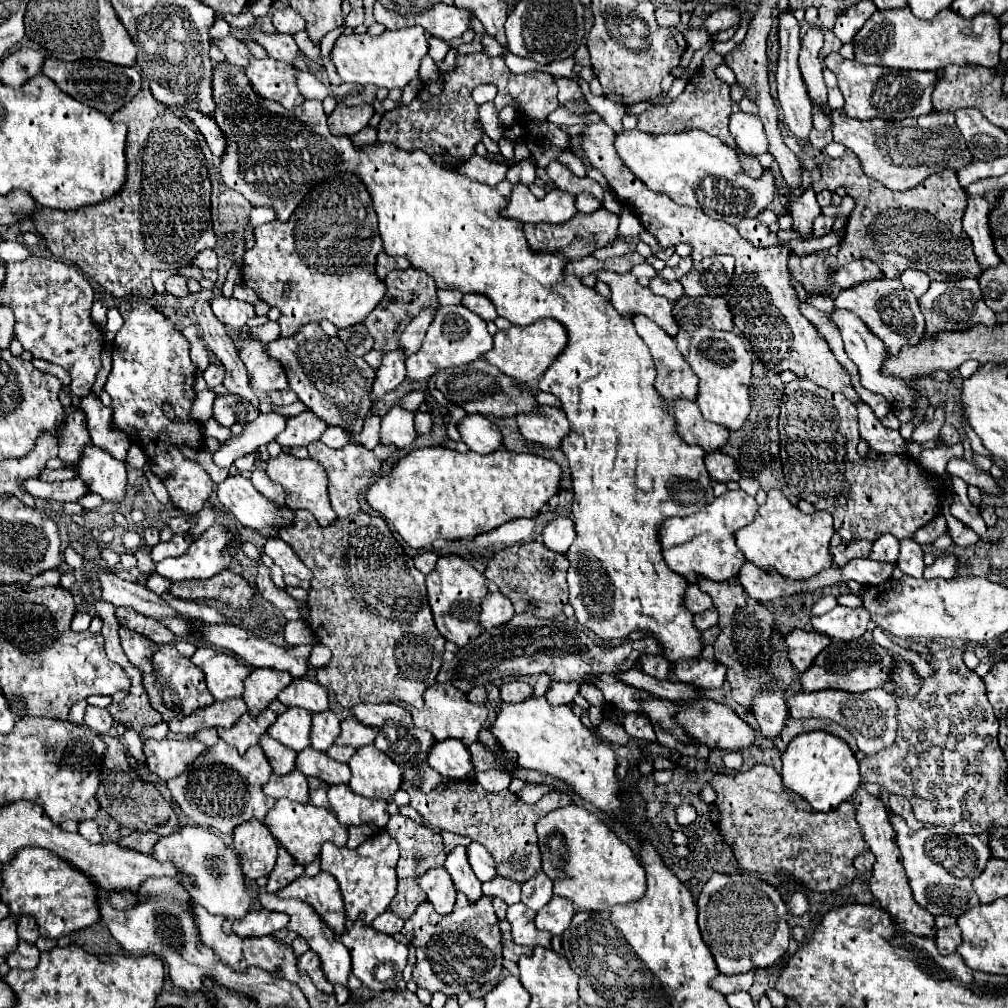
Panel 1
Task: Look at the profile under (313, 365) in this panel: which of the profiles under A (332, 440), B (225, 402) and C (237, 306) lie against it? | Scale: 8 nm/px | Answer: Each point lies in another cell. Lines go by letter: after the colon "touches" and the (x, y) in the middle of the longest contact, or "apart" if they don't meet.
A: touches (343, 430)
B: apart
C: apart

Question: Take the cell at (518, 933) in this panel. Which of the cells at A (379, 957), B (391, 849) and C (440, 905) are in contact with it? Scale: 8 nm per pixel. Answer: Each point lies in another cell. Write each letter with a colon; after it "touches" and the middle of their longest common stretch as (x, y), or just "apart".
A: apart
B: apart
C: apart

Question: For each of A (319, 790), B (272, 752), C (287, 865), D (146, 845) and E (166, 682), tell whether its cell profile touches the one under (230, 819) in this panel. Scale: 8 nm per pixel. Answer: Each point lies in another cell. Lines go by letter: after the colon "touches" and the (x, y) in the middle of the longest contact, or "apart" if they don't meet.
A: apart
B: touches (266, 757)
C: apart
D: apart
E: apart

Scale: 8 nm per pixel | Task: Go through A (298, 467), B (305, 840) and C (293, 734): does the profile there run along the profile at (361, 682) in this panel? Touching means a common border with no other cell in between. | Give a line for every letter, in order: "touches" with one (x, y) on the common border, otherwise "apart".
A: touches (315, 517)
B: apart
C: apart

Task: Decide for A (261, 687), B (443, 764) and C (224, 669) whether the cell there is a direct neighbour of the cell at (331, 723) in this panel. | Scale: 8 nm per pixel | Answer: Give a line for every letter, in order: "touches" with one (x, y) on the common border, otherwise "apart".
A: apart
B: apart
C: apart

